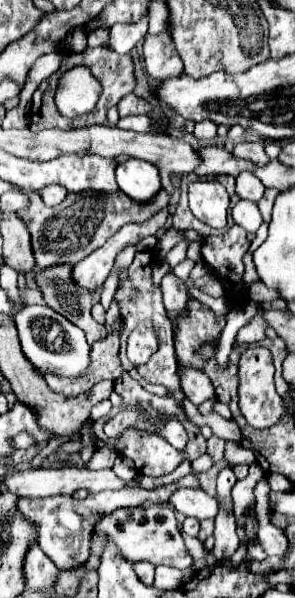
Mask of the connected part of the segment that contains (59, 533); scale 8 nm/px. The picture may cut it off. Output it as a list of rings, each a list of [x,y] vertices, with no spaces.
[[[188,474],[172,484],[160,486],[160,488],[140,488],[140,486],[130,486],[130,488],[122,488],[116,492],[100,492],[100,494],[90,494],[86,500],[78,500],[74,496],[66,498],[66,496],[52,496],[52,498],[20,498],[16,502],[16,510],[34,526],[38,544],[42,546],[42,550],[46,552],[46,556],[58,566],[58,568],[74,568],[78,564],[84,564],[90,556],[91,539],[94,524],[98,519],[92,519],[92,512],[112,512],[116,508],[122,506],[140,506],[144,502],[168,502],[170,494],[174,494],[174,490],[180,490],[182,486],[186,488],[200,488],[200,482],[194,474]]]

